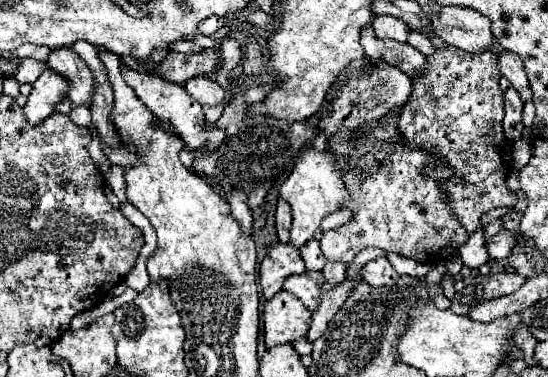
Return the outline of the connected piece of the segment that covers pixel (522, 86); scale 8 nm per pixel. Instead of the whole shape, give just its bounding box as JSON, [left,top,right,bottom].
[497,50,531,102]

